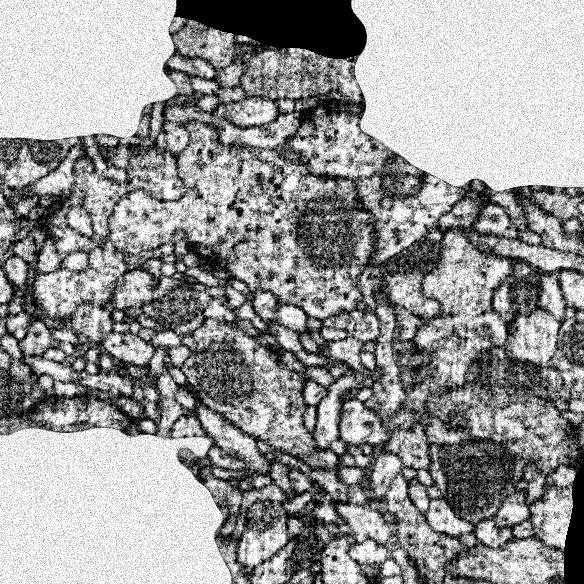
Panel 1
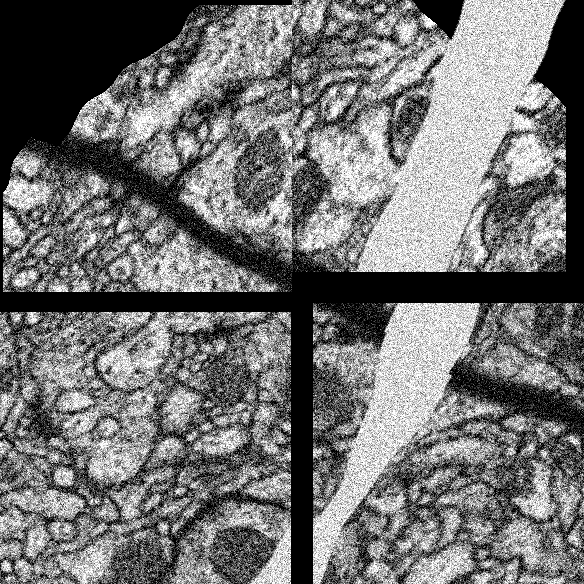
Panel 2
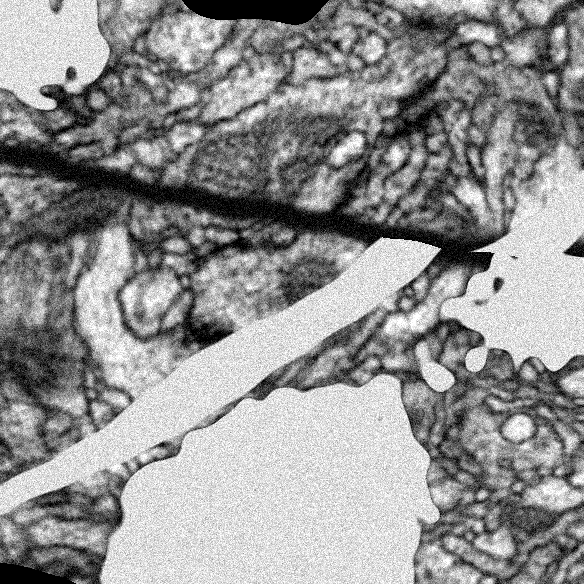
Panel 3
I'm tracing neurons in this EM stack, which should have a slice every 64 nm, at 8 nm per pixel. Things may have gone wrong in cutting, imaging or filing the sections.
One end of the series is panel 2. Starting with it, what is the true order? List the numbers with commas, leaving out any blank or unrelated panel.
2, 1, 3

